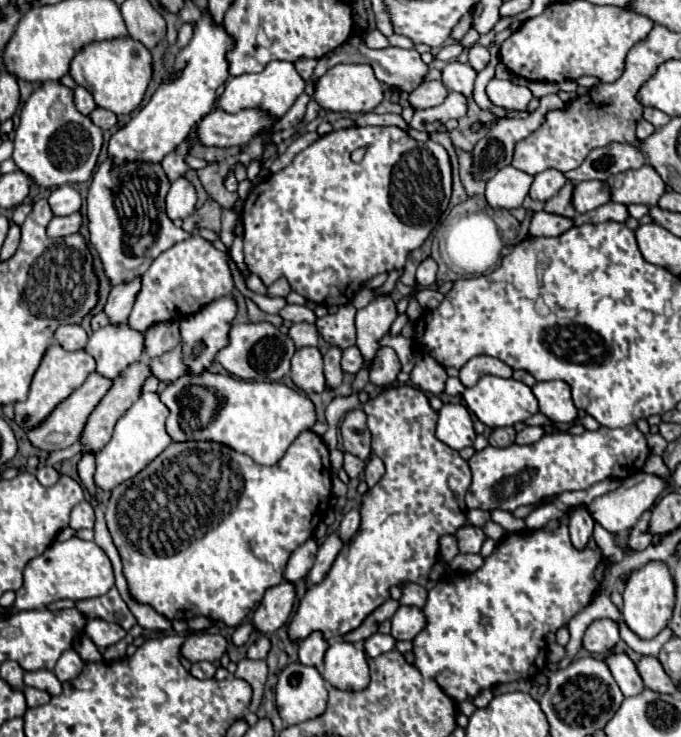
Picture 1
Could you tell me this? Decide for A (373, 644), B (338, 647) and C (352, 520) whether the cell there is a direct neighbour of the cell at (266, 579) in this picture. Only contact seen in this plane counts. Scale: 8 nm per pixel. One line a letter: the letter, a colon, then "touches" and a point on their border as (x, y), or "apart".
A: apart
B: apart
C: apart

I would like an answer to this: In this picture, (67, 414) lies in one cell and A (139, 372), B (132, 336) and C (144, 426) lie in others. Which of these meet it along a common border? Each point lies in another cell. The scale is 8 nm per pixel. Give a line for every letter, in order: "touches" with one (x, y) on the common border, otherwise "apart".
A: touches (93, 409)
B: touches (103, 375)
C: apart

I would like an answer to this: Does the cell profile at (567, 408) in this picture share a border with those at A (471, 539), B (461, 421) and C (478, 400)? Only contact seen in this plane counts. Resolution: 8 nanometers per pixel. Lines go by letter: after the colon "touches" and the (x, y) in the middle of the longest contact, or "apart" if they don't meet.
A: apart
B: apart
C: touches (536, 399)

